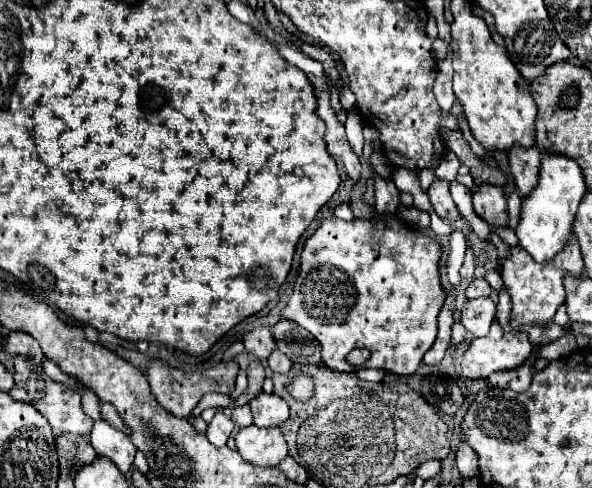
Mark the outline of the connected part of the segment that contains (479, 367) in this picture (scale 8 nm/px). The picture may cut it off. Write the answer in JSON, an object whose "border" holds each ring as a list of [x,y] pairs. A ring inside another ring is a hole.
{"border":[[[495,322],[489,336],[475,338],[463,354],[461,374],[469,380],[479,380],[499,370],[515,370],[531,356],[531,352],[533,346],[525,332],[505,334]]]}

